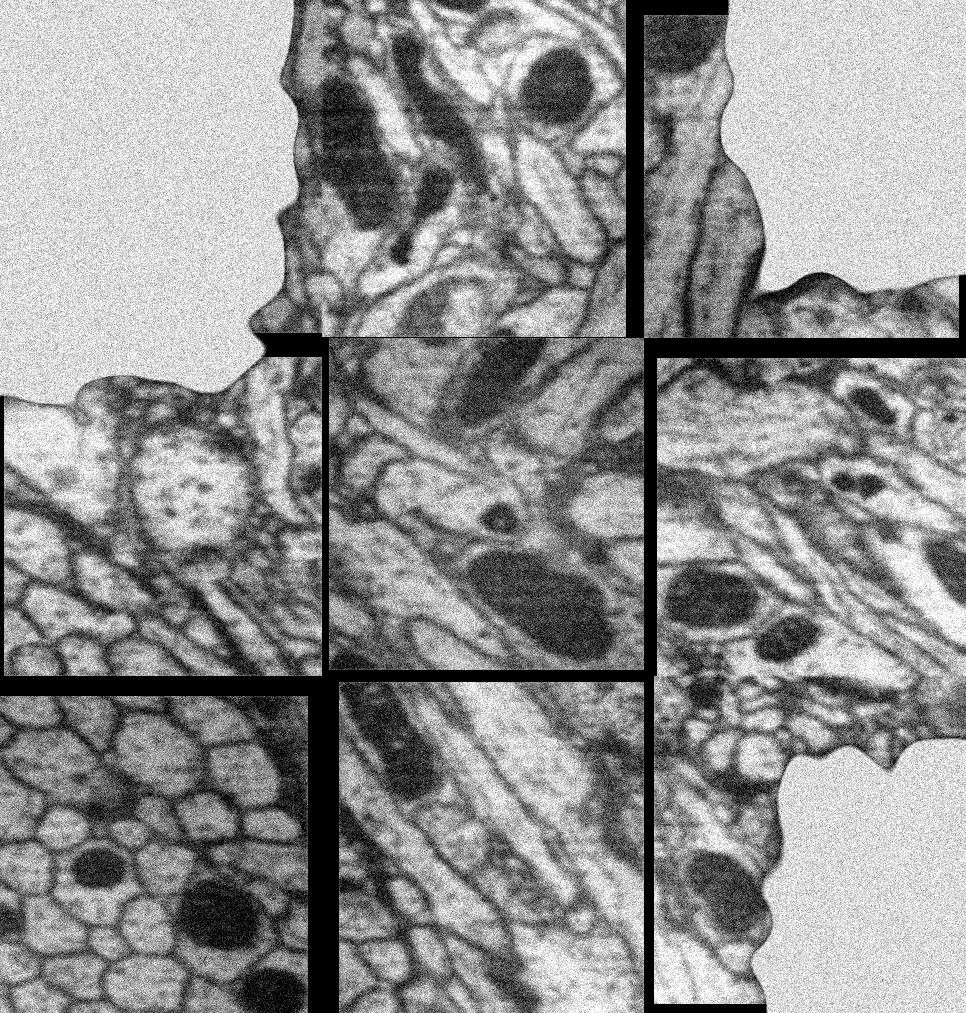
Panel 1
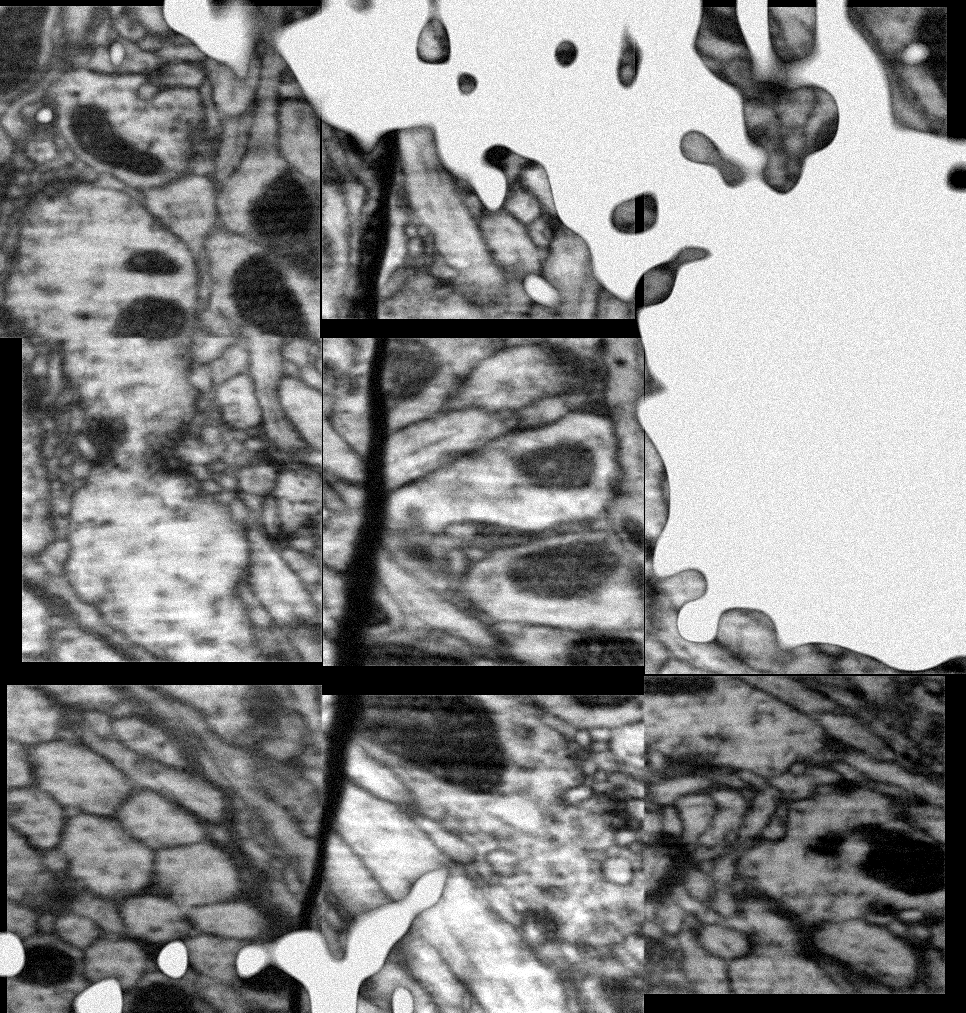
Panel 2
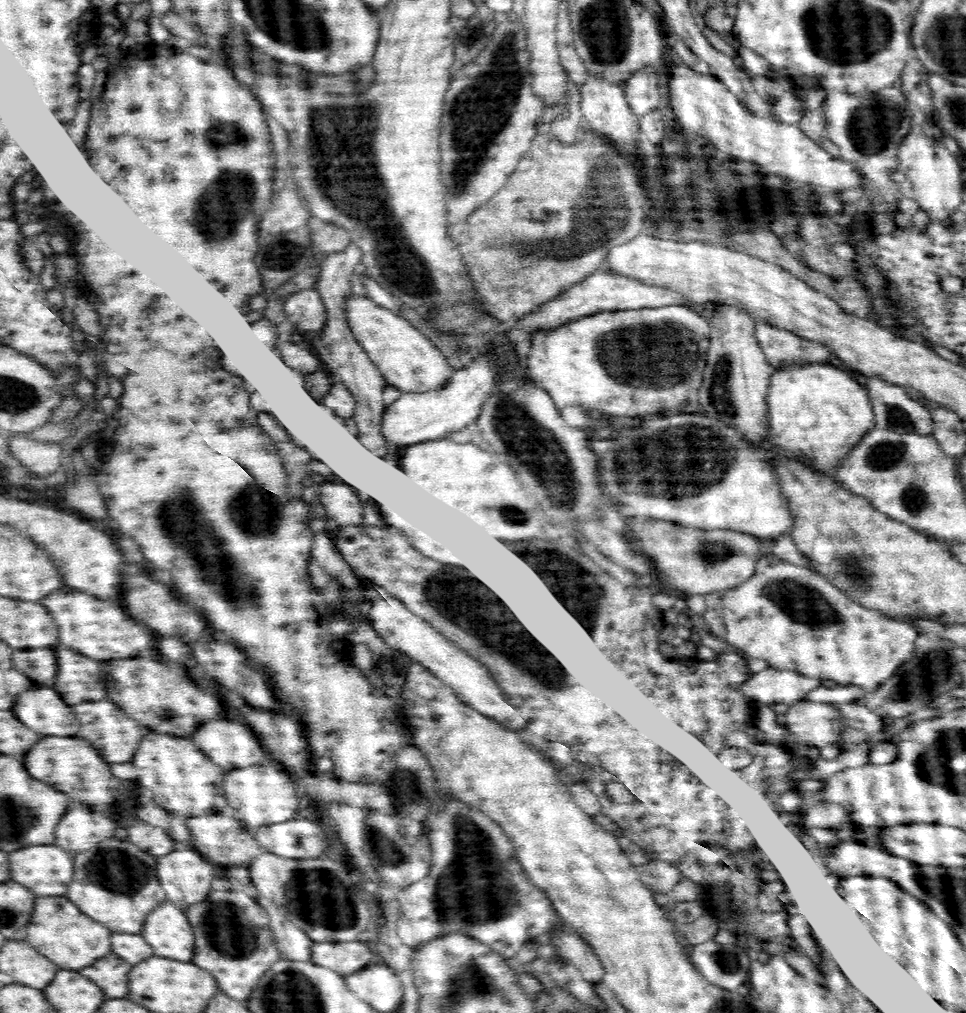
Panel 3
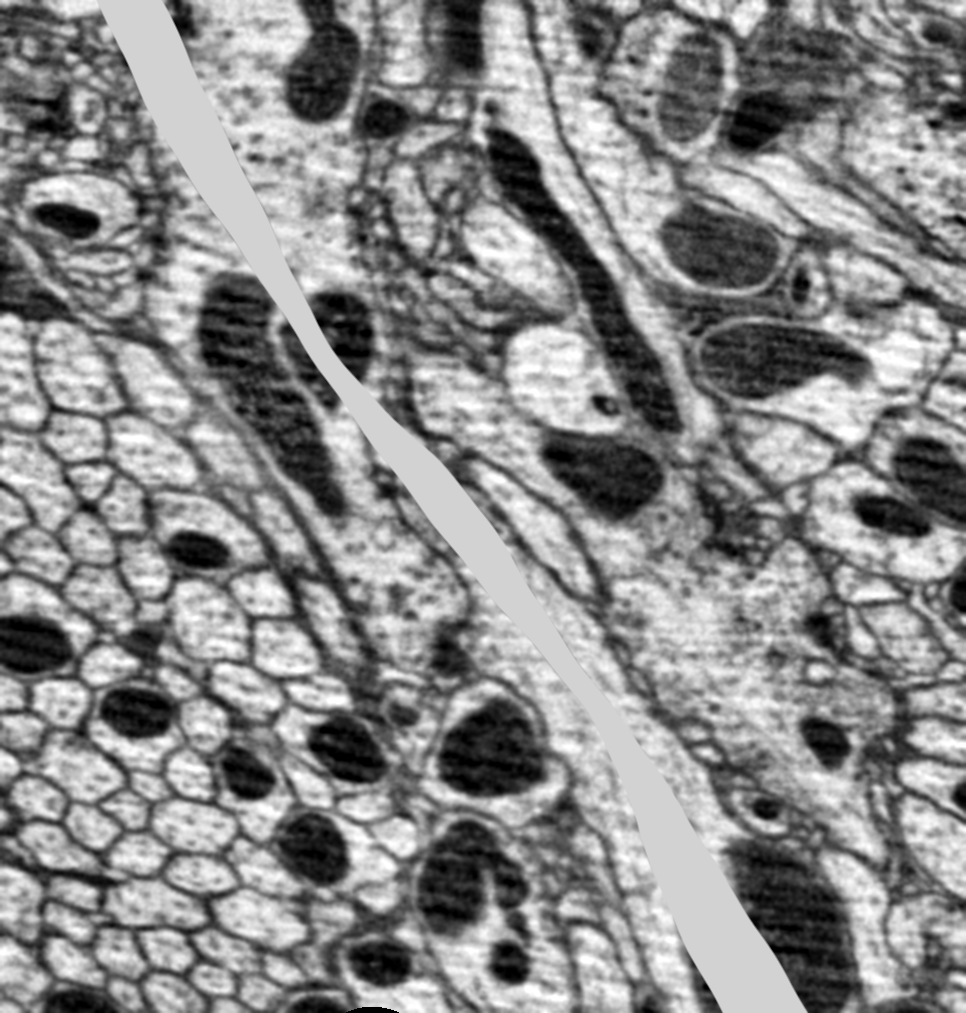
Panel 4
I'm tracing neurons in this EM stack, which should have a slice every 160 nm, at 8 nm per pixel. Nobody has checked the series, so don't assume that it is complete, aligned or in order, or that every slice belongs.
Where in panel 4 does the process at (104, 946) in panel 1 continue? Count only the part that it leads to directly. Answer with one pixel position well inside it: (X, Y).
(153, 788)

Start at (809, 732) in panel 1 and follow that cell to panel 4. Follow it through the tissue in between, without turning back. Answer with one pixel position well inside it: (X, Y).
(906, 637)

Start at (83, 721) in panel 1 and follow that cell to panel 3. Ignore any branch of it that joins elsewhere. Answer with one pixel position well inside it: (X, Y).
(115, 736)

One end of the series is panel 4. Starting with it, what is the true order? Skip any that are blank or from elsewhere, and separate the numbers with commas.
4, 3, 2, 1

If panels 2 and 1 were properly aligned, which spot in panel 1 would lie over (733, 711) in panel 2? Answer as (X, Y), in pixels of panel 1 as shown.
(869, 662)

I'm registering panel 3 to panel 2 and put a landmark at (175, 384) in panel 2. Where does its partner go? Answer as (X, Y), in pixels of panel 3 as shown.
(229, 275)

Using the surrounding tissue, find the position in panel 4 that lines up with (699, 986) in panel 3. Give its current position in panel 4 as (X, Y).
(739, 845)

